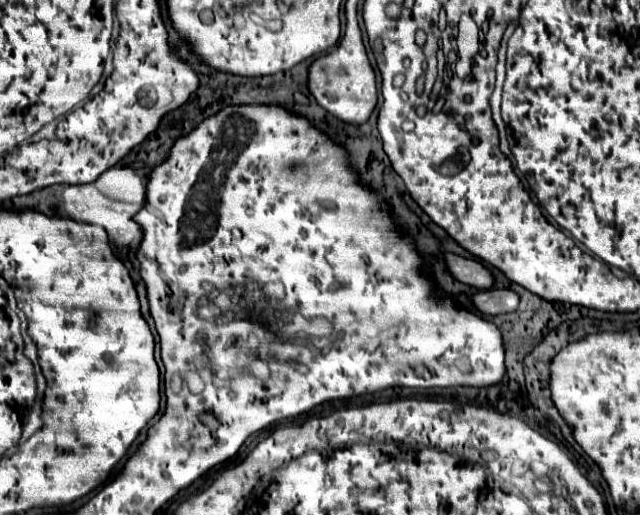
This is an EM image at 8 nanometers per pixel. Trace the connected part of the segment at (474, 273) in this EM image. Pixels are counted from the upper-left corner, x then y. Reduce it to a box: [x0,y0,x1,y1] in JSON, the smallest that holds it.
[445,254,493,290]

